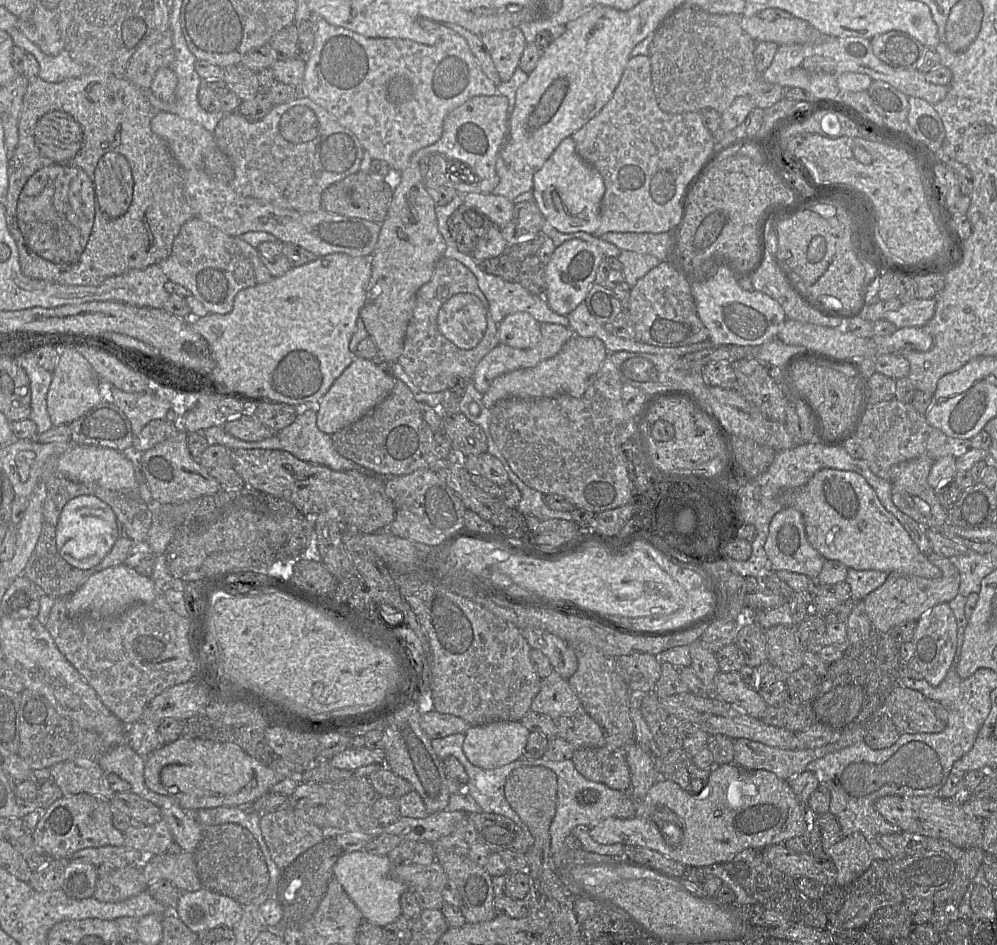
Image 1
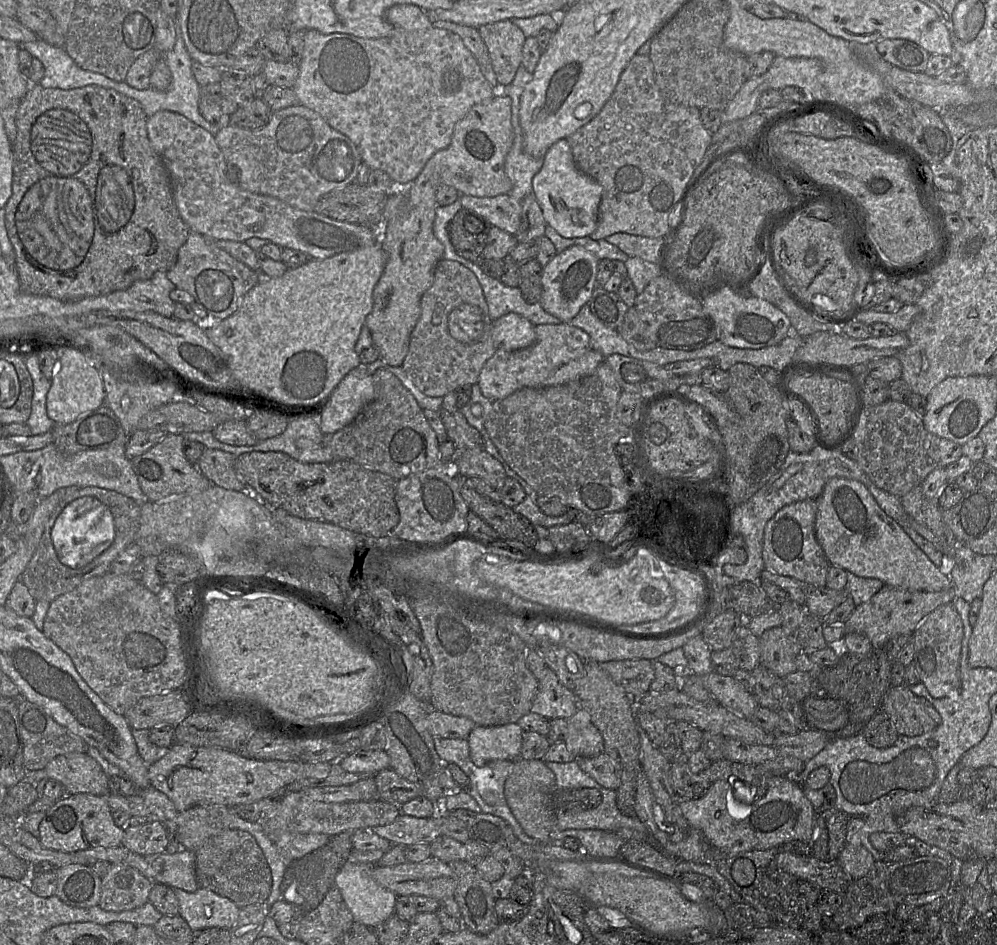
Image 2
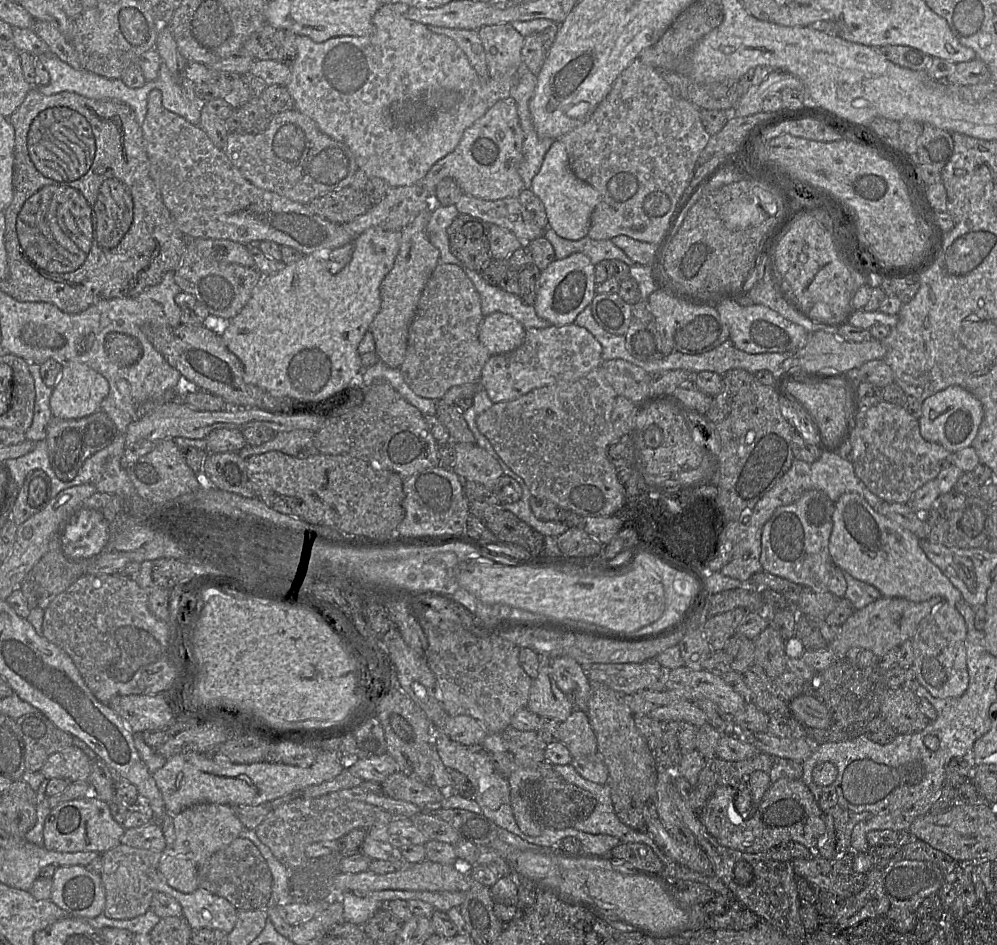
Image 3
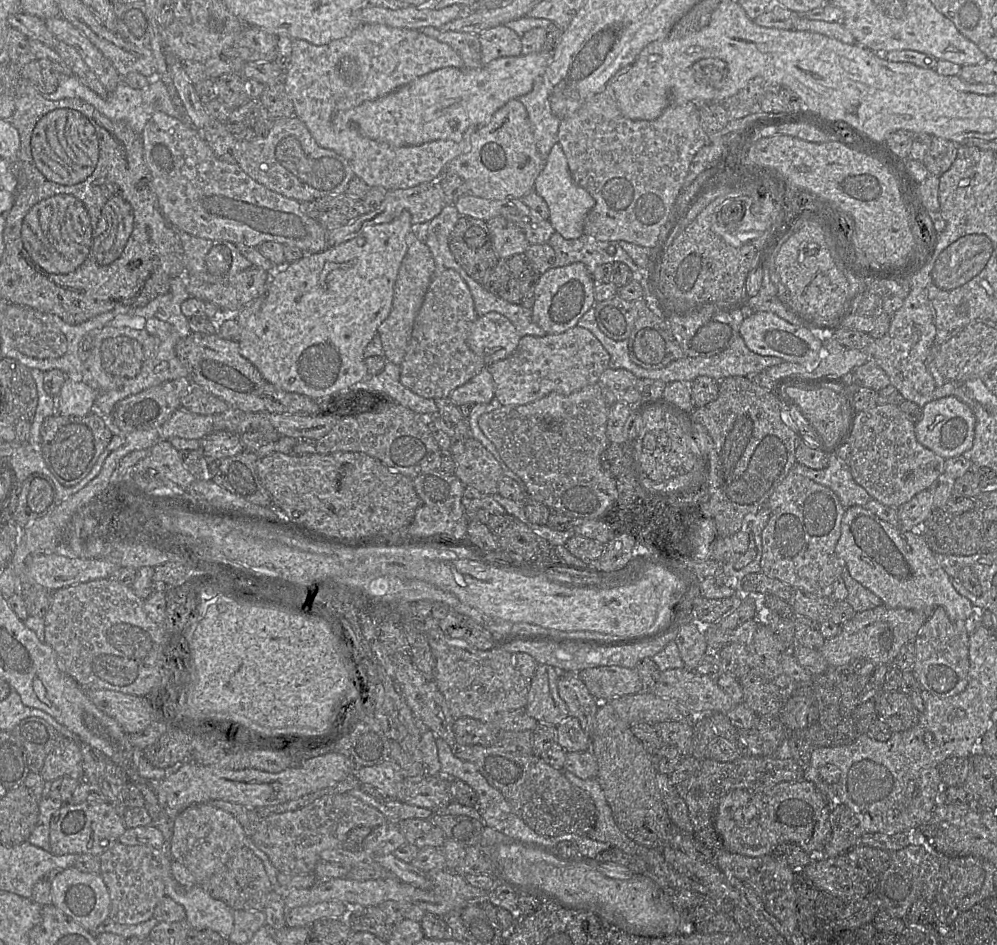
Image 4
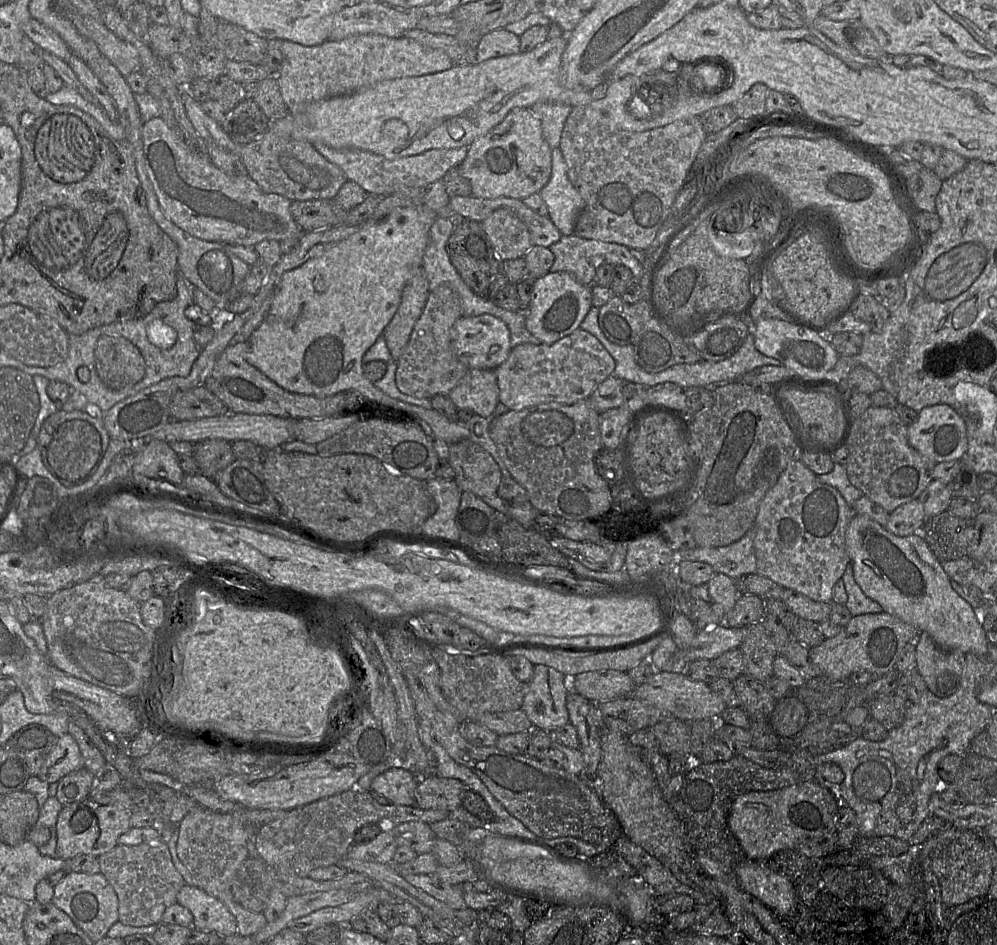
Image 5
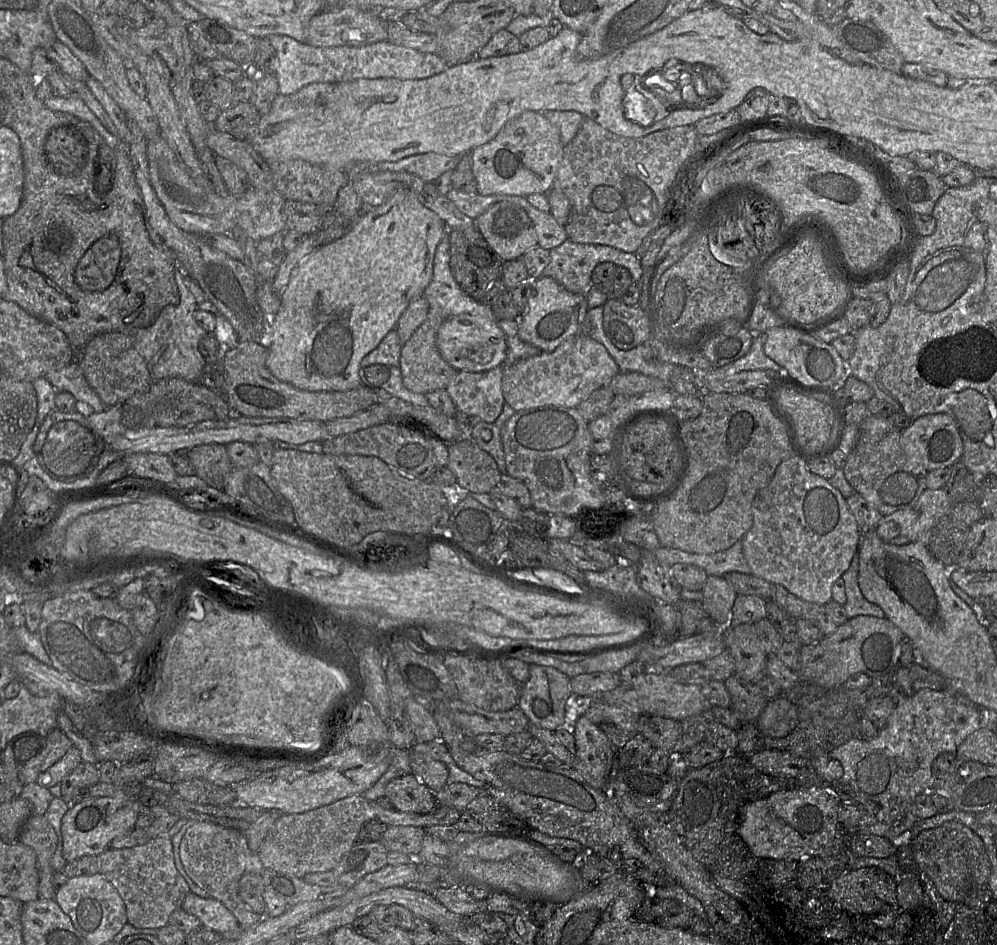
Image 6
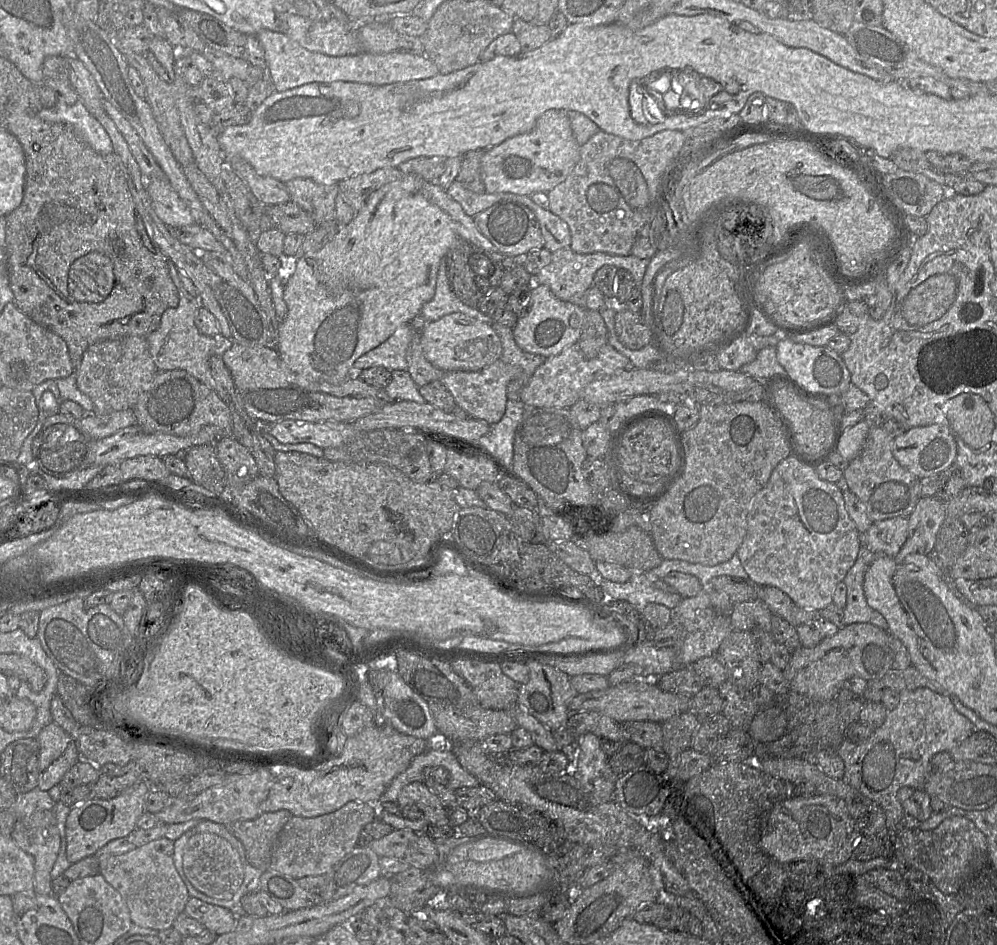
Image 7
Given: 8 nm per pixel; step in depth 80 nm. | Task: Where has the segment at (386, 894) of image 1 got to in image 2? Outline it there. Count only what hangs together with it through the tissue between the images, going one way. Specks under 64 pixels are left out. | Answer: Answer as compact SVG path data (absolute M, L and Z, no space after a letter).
M347 861L335 877L335 886L353 916L354 922L375 928L395 914L397 895L378 885L372 877L376 864L353 863Z

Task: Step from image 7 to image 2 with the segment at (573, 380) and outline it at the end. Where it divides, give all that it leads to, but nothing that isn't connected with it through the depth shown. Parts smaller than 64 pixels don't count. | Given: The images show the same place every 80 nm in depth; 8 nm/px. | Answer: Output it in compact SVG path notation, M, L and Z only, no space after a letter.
M570 323L535 325L535 342L527 348L508 351L497 349L481 369L477 384L490 401L504 399L514 392L538 387L564 364L591 349L590 336Z

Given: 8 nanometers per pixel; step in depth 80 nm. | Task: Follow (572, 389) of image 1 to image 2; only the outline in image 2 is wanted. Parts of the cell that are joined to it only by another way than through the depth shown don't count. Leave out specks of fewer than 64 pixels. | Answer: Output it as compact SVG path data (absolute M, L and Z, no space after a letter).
M589 349L580 357L571 360L557 369L538 387L564 384L592 374L604 362L605 357L594 349Z

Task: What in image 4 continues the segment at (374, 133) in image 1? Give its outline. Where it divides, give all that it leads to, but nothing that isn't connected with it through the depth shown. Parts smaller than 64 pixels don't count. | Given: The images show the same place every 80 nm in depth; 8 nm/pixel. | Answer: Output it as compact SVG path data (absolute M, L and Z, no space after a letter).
M364 24L348 36L325 45L313 45L305 40L293 39L291 60L285 71L283 83L286 94L294 105L295 116L307 126L317 144L346 158L355 175L369 187L382 187L391 191L411 188L439 177L447 163L470 150L470 136L477 126L469 127L460 142L434 140L416 146L396 147L364 136L355 126L335 128L332 120L339 112L359 106L366 101L382 98L420 76L445 67L466 67L461 56L448 44L431 38L420 30Z

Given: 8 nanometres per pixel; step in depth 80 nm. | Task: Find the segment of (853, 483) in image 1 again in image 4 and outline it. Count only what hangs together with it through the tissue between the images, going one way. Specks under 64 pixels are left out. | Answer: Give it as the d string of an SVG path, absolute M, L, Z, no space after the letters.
M863 506L845 510L835 552L852 578L878 596L888 608L932 612L936 607L943 607L953 621L966 621L977 611L955 590L918 530L902 531Z

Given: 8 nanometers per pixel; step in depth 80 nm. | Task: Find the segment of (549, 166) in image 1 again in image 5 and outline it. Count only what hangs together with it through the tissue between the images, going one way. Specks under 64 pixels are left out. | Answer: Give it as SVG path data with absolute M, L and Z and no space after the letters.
M560 147L552 149L551 177L539 194L548 206L549 218L561 234L573 235L585 202L568 177L567 164Z

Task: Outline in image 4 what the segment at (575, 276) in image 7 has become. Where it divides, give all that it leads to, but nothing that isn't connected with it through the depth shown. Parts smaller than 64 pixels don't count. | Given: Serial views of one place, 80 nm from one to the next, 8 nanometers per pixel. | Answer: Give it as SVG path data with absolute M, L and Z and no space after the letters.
M554 232L548 244L555 251L554 267L563 267L576 262L583 263L590 274L602 264L622 262L633 273L639 268L619 245L618 241L598 241L592 236L582 235L577 239L565 239Z

